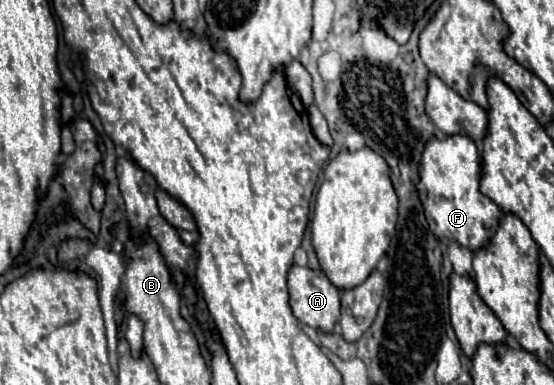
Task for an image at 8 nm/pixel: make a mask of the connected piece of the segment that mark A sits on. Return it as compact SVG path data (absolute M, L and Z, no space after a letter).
M292 265L286 281L294 317L326 333L334 331L340 313L340 293L328 277L310 267Z

